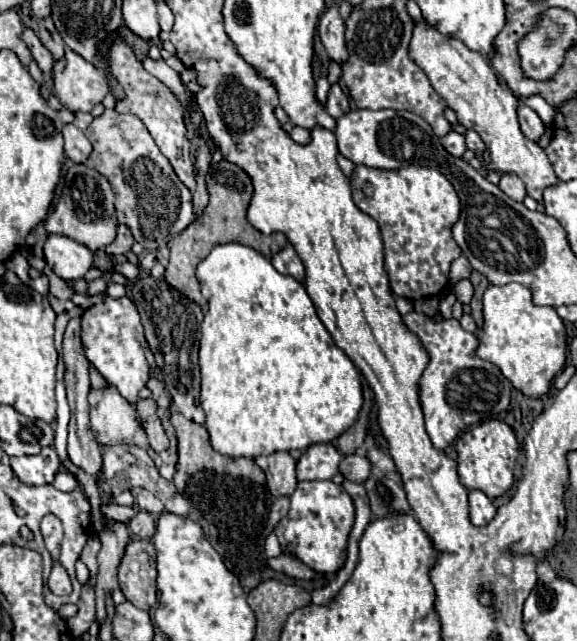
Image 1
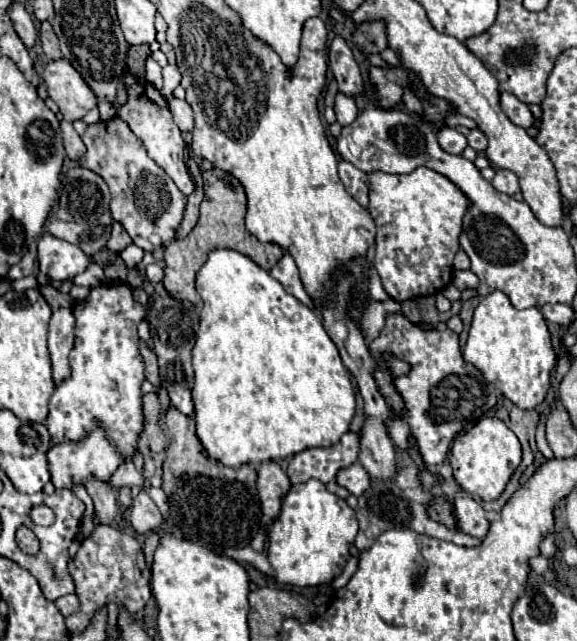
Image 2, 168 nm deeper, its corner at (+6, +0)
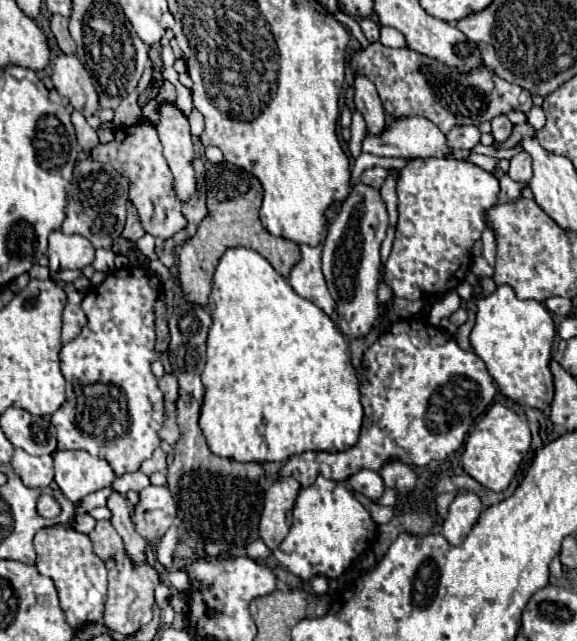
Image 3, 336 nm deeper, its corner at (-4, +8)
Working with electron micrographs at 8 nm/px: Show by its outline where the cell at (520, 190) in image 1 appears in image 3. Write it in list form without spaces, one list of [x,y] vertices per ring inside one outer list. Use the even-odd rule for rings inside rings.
[[[526,151],[514,155],[510,159],[510,171],[508,171],[508,175],[514,181],[530,181],[530,177],[532,177],[532,157]]]

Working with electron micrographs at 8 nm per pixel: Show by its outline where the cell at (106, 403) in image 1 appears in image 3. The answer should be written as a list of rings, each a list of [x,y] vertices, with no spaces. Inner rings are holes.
[[[56,451],[54,467],[62,495],[68,501],[80,501],[88,493],[110,487],[114,481],[112,467],[98,457],[92,457],[86,451]]]

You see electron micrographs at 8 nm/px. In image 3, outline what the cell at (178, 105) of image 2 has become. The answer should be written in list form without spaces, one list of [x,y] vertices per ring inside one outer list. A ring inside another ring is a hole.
[[[194,109],[194,111],[190,113],[188,121],[190,121],[190,133],[192,133],[194,137],[200,137],[202,131],[204,131],[204,119],[202,119],[202,115]]]

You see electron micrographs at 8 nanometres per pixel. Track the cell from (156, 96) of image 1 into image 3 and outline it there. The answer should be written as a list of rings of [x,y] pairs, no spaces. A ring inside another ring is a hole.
[[[160,105],[160,123],[156,125],[164,157],[168,161],[168,167],[174,175],[174,189],[180,201],[188,201],[196,191],[194,181],[194,147],[192,147],[192,135],[188,127],[188,119],[182,111],[178,111],[174,105]]]

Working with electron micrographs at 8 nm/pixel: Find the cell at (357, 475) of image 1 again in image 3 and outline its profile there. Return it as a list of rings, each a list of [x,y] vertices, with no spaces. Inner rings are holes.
[[[362,469],[358,473],[354,473],[348,479],[350,487],[362,495],[366,495],[370,501],[378,501],[384,493],[384,481],[380,477],[380,473],[370,471],[370,469]]]

